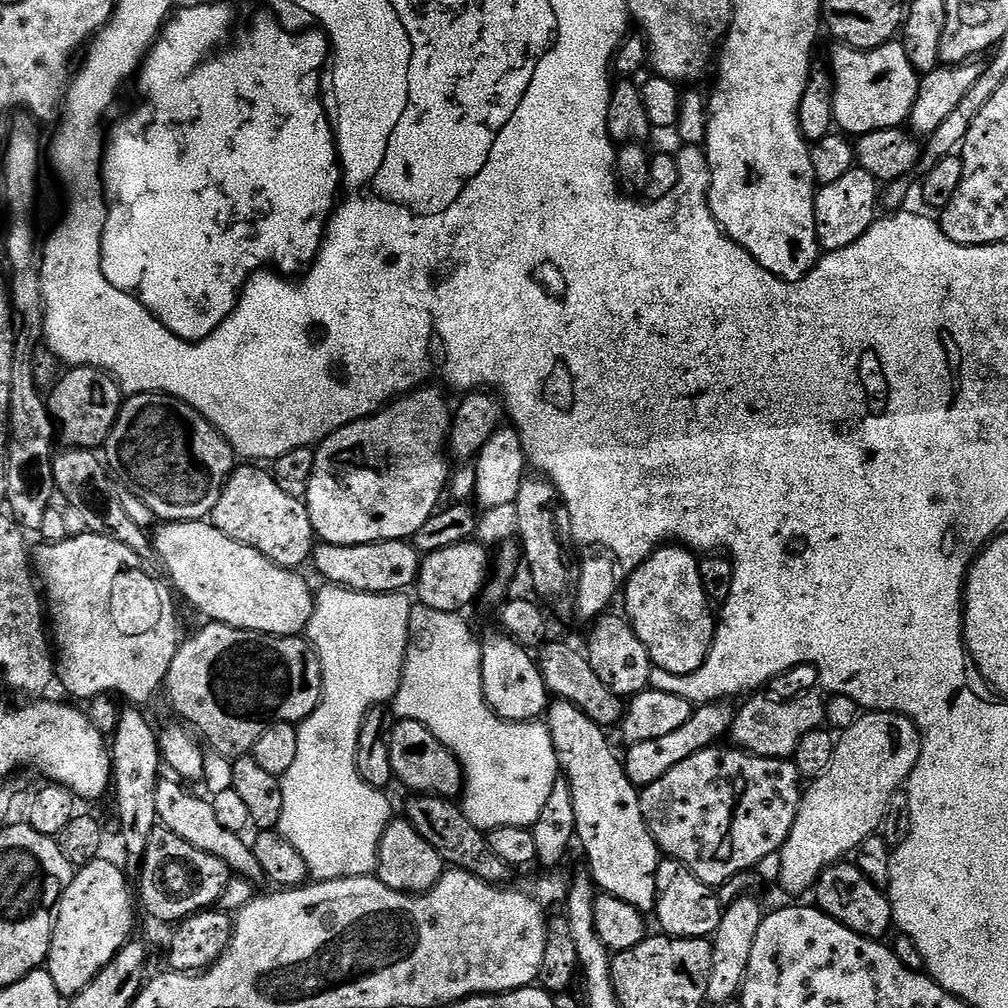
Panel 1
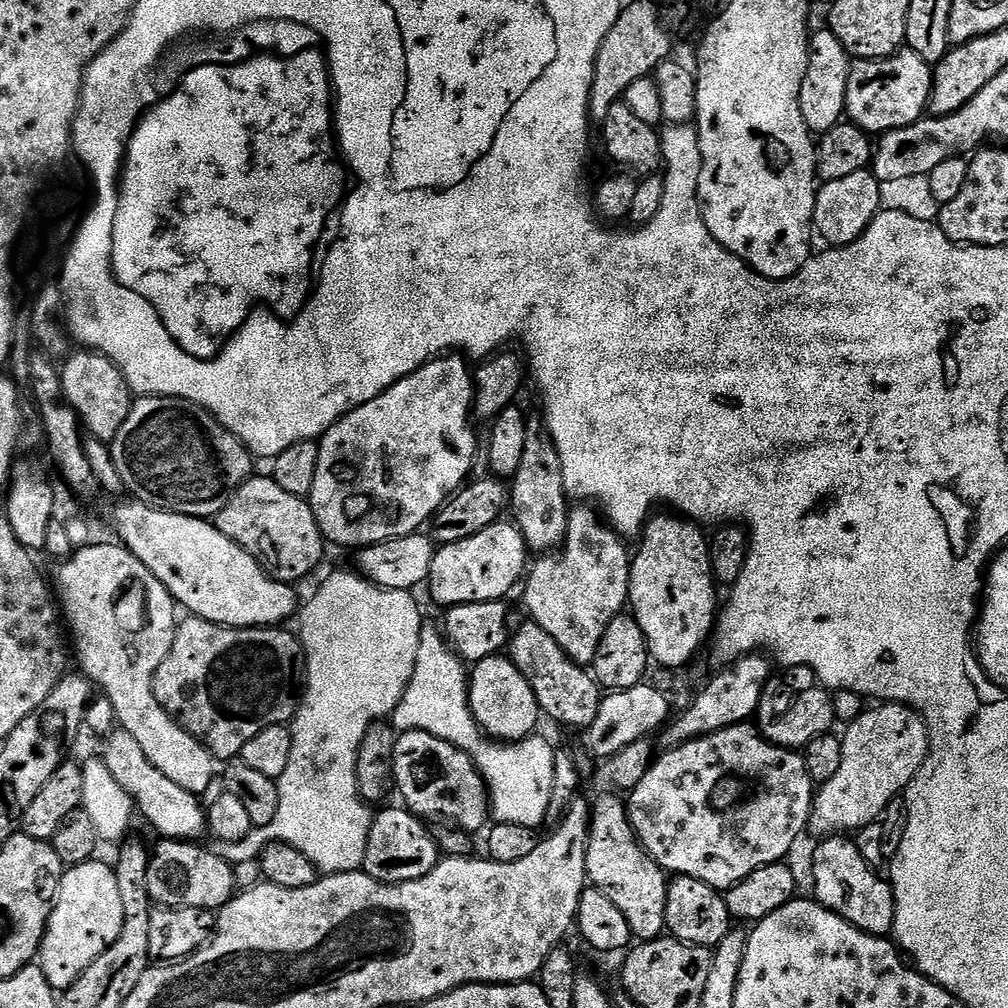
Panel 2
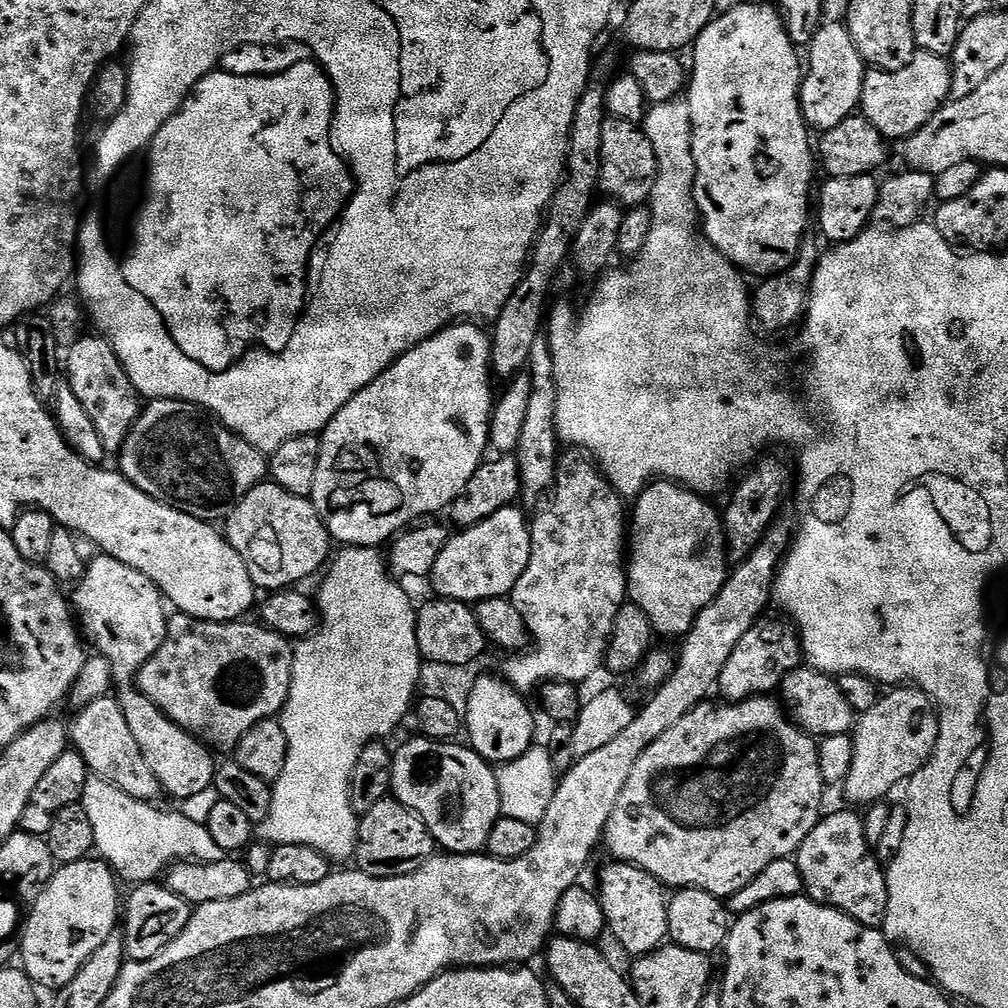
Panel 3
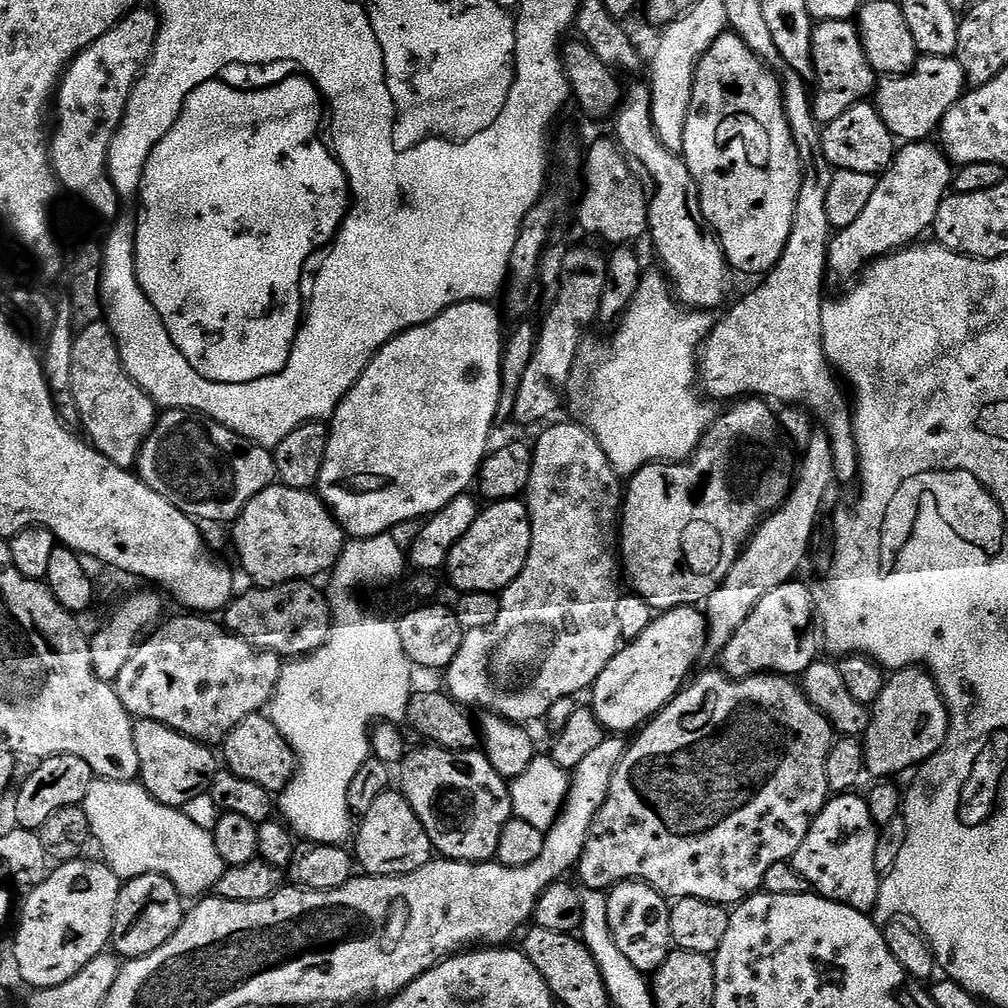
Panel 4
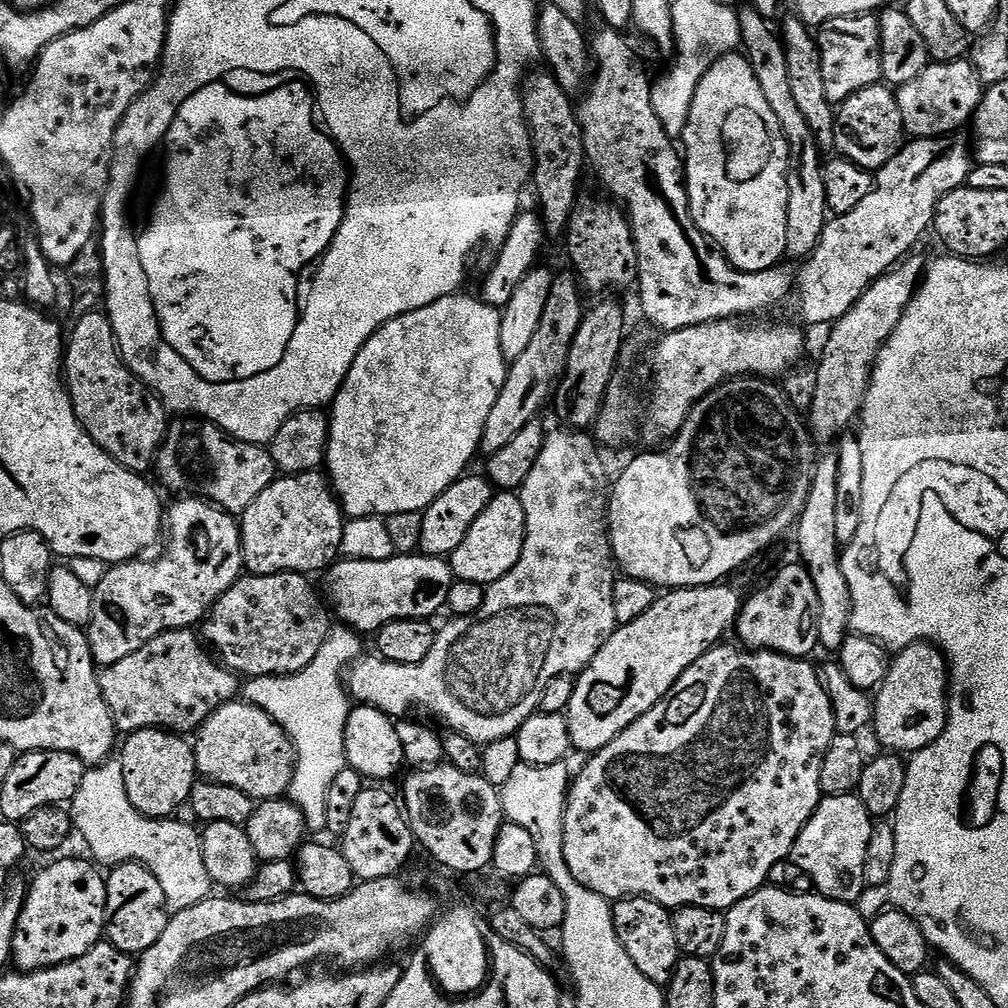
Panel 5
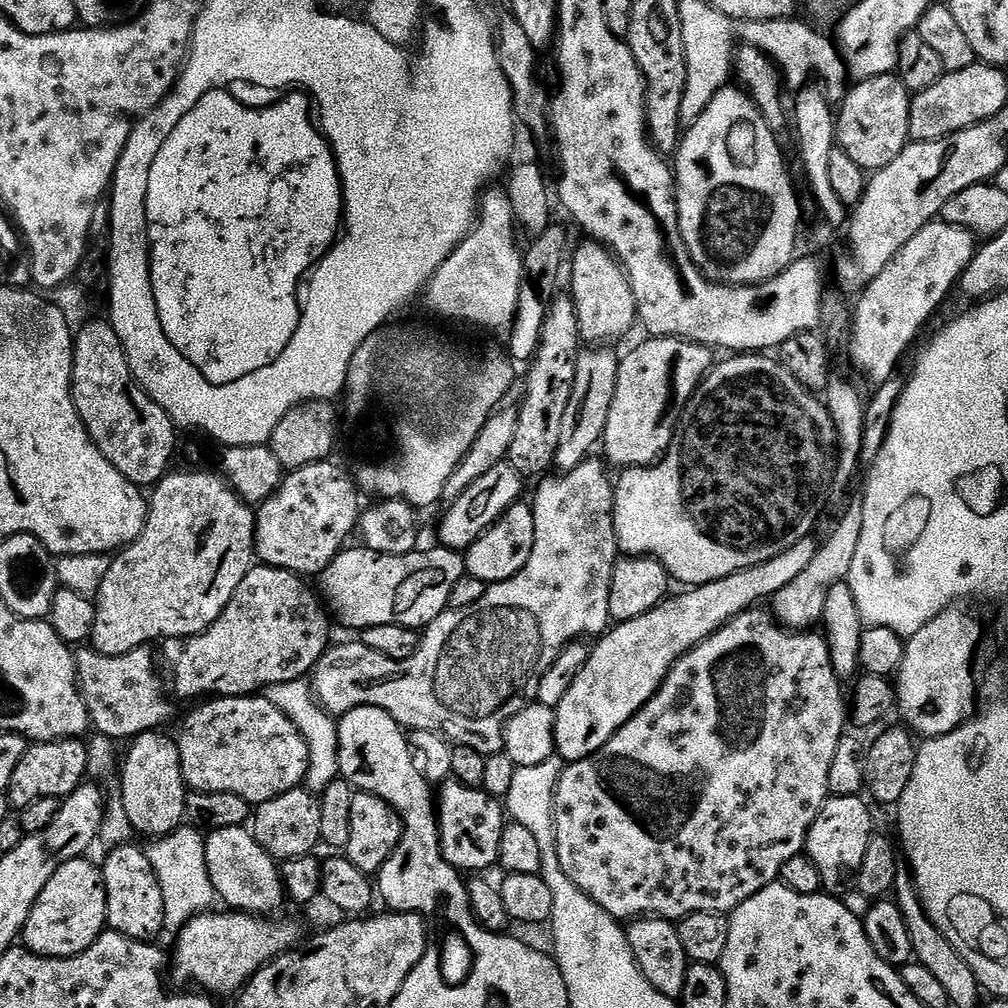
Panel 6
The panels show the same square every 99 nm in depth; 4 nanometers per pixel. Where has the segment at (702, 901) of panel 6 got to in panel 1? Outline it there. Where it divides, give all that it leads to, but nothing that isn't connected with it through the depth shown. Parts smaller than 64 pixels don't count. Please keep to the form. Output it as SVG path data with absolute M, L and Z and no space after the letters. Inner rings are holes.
M724 746L703 748L698 754L686 758L686 762L678 762L678 766L674 766L674 770L670 770L667 774L662 774L662 778L658 778L658 782L646 786L640 794L642 814L646 818L650 834L656 839L656 844L659 846L661 853L665 857L682 862L699 880L713 886L723 886L728 880L732 880L741 872L755 869L757 867L755 864L762 863L767 856L775 857L780 849L783 848L786 838L794 826L794 818L798 814L802 799L802 777L793 761L786 758L778 760L764 759L761 756L749 756L747 752L735 746L720 747Z

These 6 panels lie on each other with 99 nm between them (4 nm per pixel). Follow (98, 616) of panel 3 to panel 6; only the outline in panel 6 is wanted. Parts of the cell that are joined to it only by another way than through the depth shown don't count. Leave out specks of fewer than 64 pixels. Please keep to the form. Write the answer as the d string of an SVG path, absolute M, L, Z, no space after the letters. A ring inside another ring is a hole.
M163 731L143 732L127 745L128 753L122 756L119 769L120 791L118 797L124 804L126 816L132 824L133 833L150 838L172 835L185 823L184 798L186 785L180 761L180 745L175 739L163 736Z

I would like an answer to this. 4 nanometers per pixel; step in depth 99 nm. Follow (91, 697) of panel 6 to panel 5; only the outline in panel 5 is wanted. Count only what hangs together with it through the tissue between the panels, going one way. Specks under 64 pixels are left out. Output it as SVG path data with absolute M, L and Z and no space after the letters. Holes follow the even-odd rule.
M192 630L163 632L146 642L142 650L130 654L130 658L109 664L99 673L102 698L114 718L117 733L159 728L192 734L222 705L237 699L242 688L237 673L219 663L207 647L204 649L196 634Z

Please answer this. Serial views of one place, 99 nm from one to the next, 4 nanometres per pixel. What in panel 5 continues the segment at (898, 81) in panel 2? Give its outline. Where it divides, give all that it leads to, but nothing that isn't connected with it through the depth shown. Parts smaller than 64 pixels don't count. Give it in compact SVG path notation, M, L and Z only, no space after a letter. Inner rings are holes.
M971 59L932 62L914 82L906 82L895 89L898 110L902 112L905 133L909 137L930 141L936 136L952 136L964 123L976 115L976 108L984 99L985 85L980 83Z

